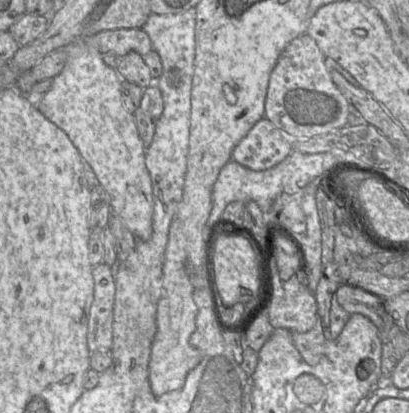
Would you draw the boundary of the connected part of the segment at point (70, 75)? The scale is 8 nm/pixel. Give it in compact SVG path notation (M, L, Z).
M78 40L60 49L67 51L67 62L35 104L48 120L67 134L82 159L91 167L100 186L110 197L112 213L121 219L138 241L146 241L152 235L152 184L145 166L146 149L139 137L134 116L126 111L122 103L120 86L125 80L121 79L117 70L106 65L102 54L93 45Z

